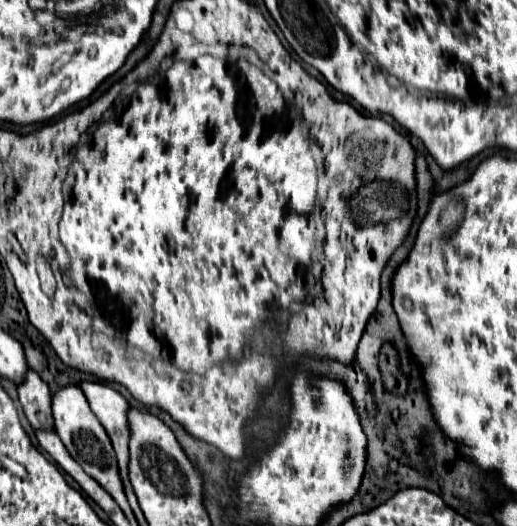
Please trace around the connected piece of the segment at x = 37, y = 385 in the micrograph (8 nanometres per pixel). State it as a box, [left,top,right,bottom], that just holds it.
[17,371,55,431]

